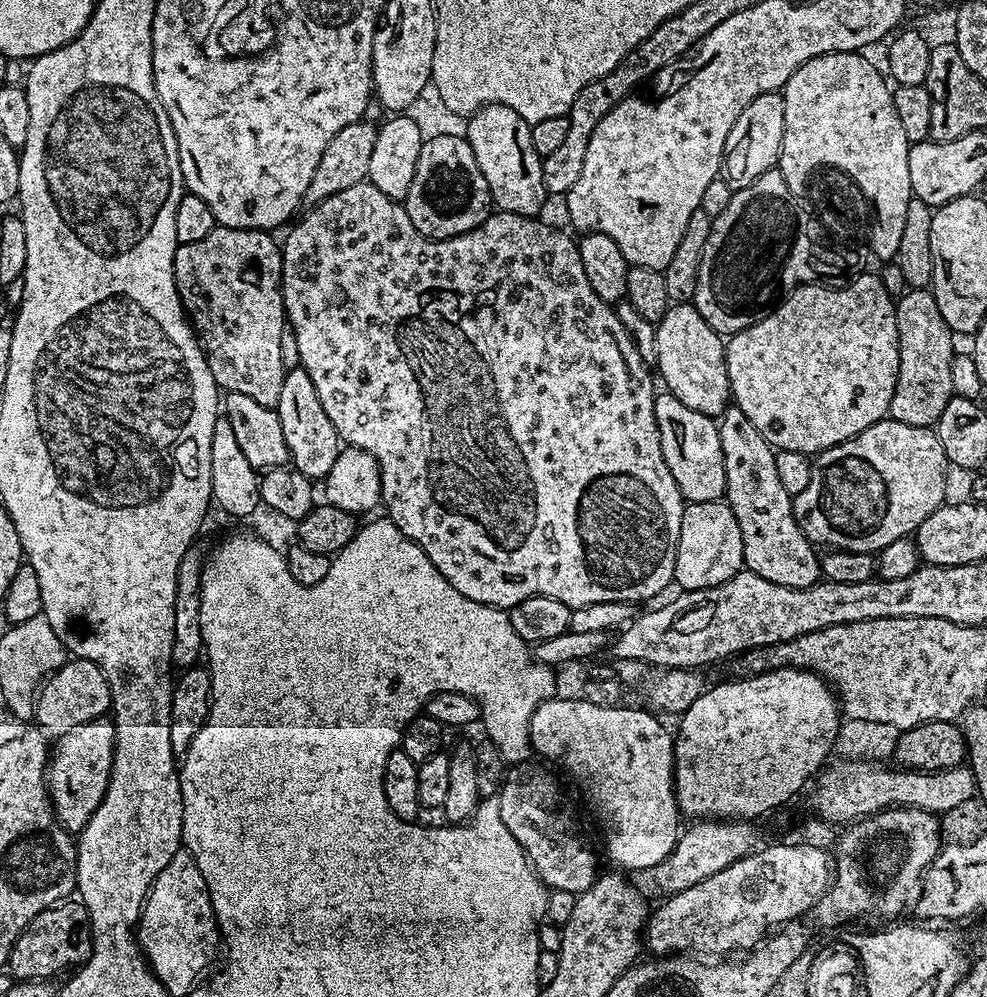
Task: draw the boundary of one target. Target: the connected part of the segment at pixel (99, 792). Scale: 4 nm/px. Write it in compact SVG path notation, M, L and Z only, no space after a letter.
M101 718L91 720L82 726L74 726L65 736L59 737L60 744L51 749L50 759L48 761L48 770L46 779L48 781L48 796L52 800L52 808L56 812L56 818L60 821L63 828L69 832L78 834L90 822L94 810L104 801L104 795L108 789L108 783L112 777L112 759L116 749L116 728L113 726L111 719Z

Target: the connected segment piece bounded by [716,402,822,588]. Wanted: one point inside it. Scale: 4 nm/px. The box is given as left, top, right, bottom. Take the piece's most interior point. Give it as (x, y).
(775, 548)

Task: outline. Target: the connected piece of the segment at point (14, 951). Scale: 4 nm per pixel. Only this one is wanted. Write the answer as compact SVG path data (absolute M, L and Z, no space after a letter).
M69 898L42 910L42 914L22 930L8 955L7 971L17 981L52 980L59 972L67 973L79 968L92 955L92 938L92 923L86 906L79 899Z

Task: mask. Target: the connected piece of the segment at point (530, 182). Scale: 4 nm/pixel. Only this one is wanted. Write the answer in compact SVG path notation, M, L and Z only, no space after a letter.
M501 104L484 105L467 117L466 124L470 150L474 150L474 158L478 158L482 174L486 174L486 186L490 186L493 205L502 212L539 217L544 199L549 199L550 193L542 182L542 158L538 150L534 150L534 142L530 142L532 125L510 110L510 106Z

